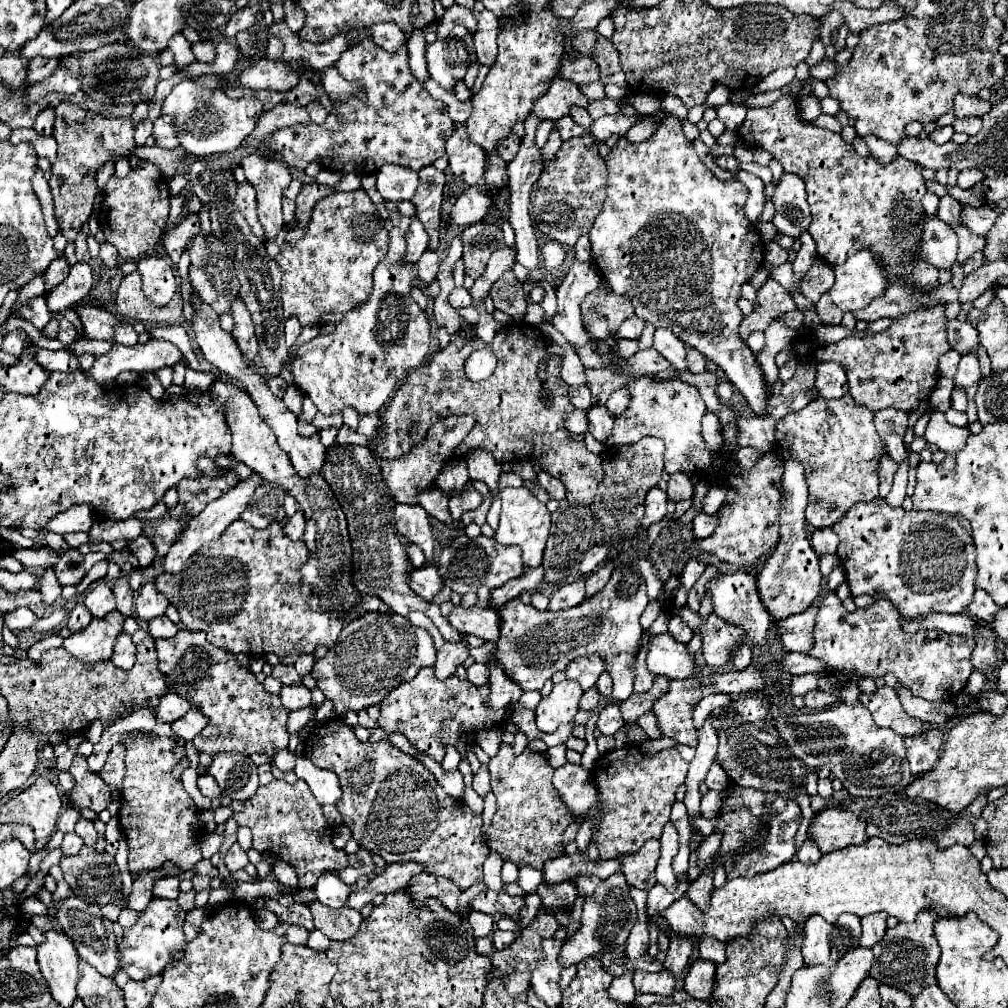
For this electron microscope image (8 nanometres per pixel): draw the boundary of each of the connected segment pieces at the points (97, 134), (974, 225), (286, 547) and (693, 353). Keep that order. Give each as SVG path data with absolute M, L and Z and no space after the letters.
M63 101L55 109L53 137L57 139L59 149L57 149L57 161L51 168L49 186L55 199L55 215L57 221L61 223L67 241L73 241L81 225L89 219L93 199L97 193L95 189L97 171L113 157L125 157L125 159L133 157L137 147L133 141L133 131L135 125L131 117L107 117L69 101Z
M983 205L983 207L979 207L979 209L963 207L963 223L965 223L973 233L977 233L977 235L981 235L981 237L987 237L987 235L989 235L989 231L993 229L997 217L999 217L999 215L997 215L991 207L987 207L987 205Z
M237 519L237 521L233 521L233 523L225 529L225 533L223 533L217 541L213 541L213 545L211 545L209 549L199 549L197 553L193 553L193 557L185 563L185 569L183 569L179 575L159 575L157 581L155 581L155 585L157 585L157 591L159 591L163 597L167 597L169 603L179 611L181 623L183 623L187 629L191 629L191 631L205 631L209 643L213 643L213 645L217 645L217 647L225 647L227 651L231 651L231 653L235 653L235 655L237 655L237 653L247 653L247 655L251 655L251 657L263 657L265 653L275 653L283 665L295 665L297 657L301 657L303 653L313 655L319 645L331 647L331 645L337 641L337 635L339 635L339 631L341 631L341 627L343 627L343 621L341 621L339 617L335 617L335 615L323 615L323 613L321 613L317 593L315 593L309 585L303 585L303 583L301 583L299 567L301 567L305 561L307 561L305 543L303 543L303 541L291 541L289 537L285 537L285 535L281 533L281 523L279 523L279 521L275 521L275 523L271 523L267 529L261 529L261 531L259 531L259 529L253 529L247 521Z
M687 349L687 361L689 361L689 371L691 373L703 373L707 369L707 359L697 353L697 349Z

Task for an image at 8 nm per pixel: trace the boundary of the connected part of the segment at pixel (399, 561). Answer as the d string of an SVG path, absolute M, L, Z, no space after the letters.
M333 443L325 457L325 465L321 467L321 475L333 489L349 523L353 545L353 583L357 591L383 599L395 613L403 617L407 617L411 611L421 611L437 625L445 641L457 641L459 631L455 631L449 621L441 617L439 605L421 601L421 597L417 597L417 593L413 593L409 587L411 561L405 547L399 543L399 535L393 523L395 501L389 497L389 485L385 485L379 461L375 461L371 451L367 447Z

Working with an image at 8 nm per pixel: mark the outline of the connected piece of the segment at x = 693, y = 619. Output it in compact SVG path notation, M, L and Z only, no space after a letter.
M683 607L679 615L693 631L703 635L703 659L711 667L725 665L731 657L731 651L737 649L737 645L741 645L741 639L743 639L741 629L737 629L735 625L729 625L715 613L705 623L701 623L699 615L689 611L687 607Z

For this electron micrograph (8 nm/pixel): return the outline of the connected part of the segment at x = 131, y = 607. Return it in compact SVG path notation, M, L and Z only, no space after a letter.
M119 577L113 585L113 595L115 595L115 601L117 601L117 611L127 617L127 615L133 615L135 611L135 593L131 591L129 587L129 579L127 577Z

